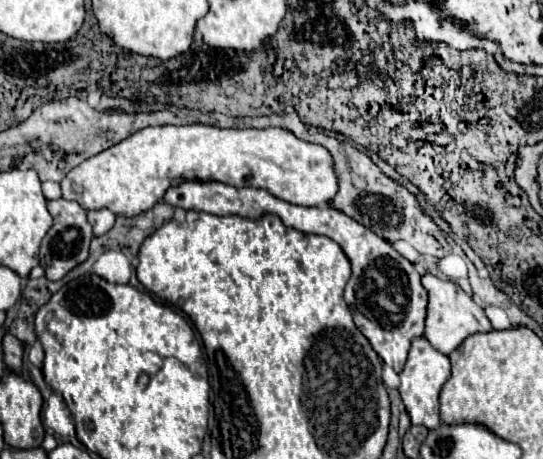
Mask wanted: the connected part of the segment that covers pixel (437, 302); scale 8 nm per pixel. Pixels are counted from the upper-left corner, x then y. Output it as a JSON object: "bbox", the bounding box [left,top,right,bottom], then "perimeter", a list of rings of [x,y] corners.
{"bbox":[422,274,492,356],"perimeter":[[[432,274],[422,276],[422,284],[428,290],[428,316],[426,316],[426,330],[424,338],[442,354],[450,356],[454,348],[458,348],[468,336],[478,332],[492,332],[492,324],[484,314],[484,308],[478,306],[462,288],[458,288],[454,282],[440,280]]]}

